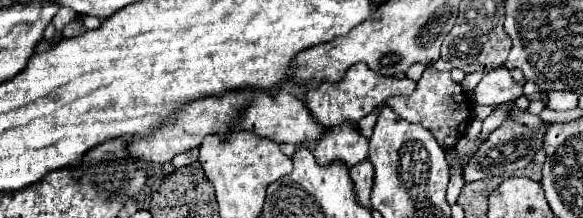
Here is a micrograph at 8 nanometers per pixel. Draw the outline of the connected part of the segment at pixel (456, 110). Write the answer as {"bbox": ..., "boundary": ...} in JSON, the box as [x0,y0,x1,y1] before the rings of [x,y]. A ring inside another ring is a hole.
{"bbox":[385,66,473,150],"boundary":[[[433,66],[425,68],[413,96],[395,96],[395,98],[389,98],[385,104],[391,106],[403,120],[425,126],[435,136],[435,140],[443,150],[453,148],[455,142],[465,134],[467,122],[471,120],[471,110],[473,110],[473,102],[469,98],[465,100],[461,86],[453,82],[451,74],[439,72]]]}

